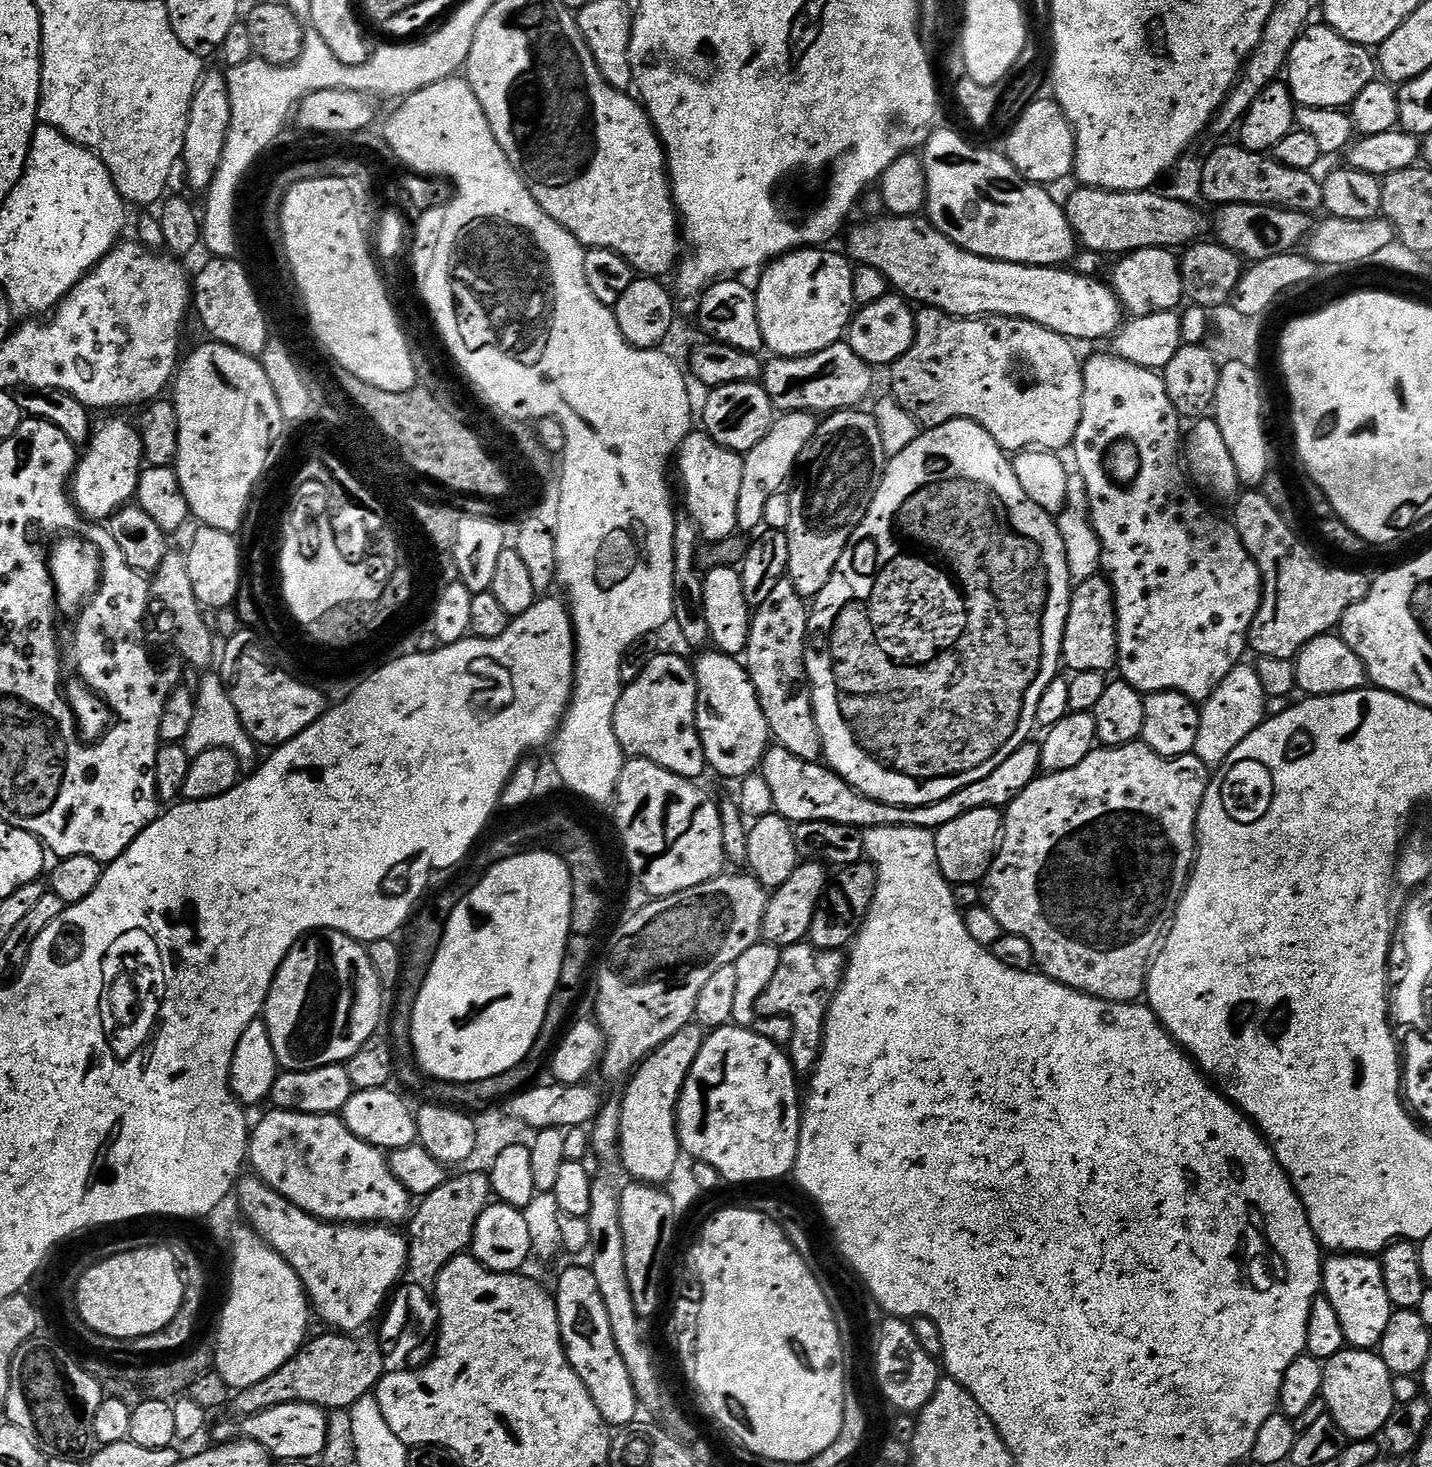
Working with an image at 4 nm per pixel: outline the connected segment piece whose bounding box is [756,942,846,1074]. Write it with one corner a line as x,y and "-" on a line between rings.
801,942
783,949
778,962
778,970
770,986
758,998
757,1017
788,1016
794,1026
794,1038
786,1049
792,1067
797,1073
808,1074
820,1061
820,1047
824,1045
824,1023
836,991
844,981
846,956
843,951
822,950
813,944

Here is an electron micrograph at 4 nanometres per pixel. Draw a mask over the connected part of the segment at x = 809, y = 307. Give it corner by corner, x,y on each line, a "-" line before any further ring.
805,246
779,257
759,273
760,285
755,285
758,306
758,326
762,326
764,348
778,356
809,356
826,346
834,346
845,339
854,315
853,261
847,255
827,252
824,246

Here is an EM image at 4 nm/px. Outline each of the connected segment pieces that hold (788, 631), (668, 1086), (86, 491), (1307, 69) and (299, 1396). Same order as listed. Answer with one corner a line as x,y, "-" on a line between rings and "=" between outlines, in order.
788,578
780,580
770,593
770,598
766,598
766,602
753,611
746,667
750,682
758,694
771,739
790,750
794,758
817,762
823,757
824,747
814,714
812,683
808,681
808,667
804,661
804,650
808,647
809,615
809,605
792,581
=
693,1022
688,1024
674,1038
662,1042
650,1055
641,1062
639,1068
632,1073
627,1081
628,1089
624,1092
624,1100
619,1101
620,1106
620,1155
619,1163
624,1163
624,1168
629,1172
633,1181
642,1184
667,1185
667,1180
676,1172
676,1163
682,1157
680,1139
676,1133
676,1107
680,1101
680,1091
684,1088
686,1078
694,1066
694,1058
704,1045
705,1029
=
108,420
93,431
87,445
88,453
79,457
70,481
70,496
76,508
92,520
107,521
135,497
145,463
144,443
139,427
128,420
=
1323,22
1309,23
1294,42
1286,65
1286,83
1301,108
1351,109
1352,103
1378,76
1378,60
1371,47
1355,44
=
368,1334
313,1335
274,1374
235,1393
237,1417
253,1416
283,1404
313,1404
325,1410
351,1409
358,1398
369,1395
384,1376
386,1363
380,1345

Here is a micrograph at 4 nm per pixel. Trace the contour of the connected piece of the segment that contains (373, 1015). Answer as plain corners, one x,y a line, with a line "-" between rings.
317,930
303,936
286,954
286,958
270,986
270,994
266,998
262,1013
264,1025
270,1030
270,1043
274,1045
274,1054
278,1058
281,1069
286,1072
305,1072
306,1070
314,1070
322,1066
330,1066
331,1064
344,1064
351,1056
358,1054
360,1047
371,1036
377,1035
379,1028
376,1027
379,1026
380,1015
384,1012
384,992
386,992
385,985
381,984
378,974
370,962
367,947
361,944
359,940
351,940
346,934
327,930

